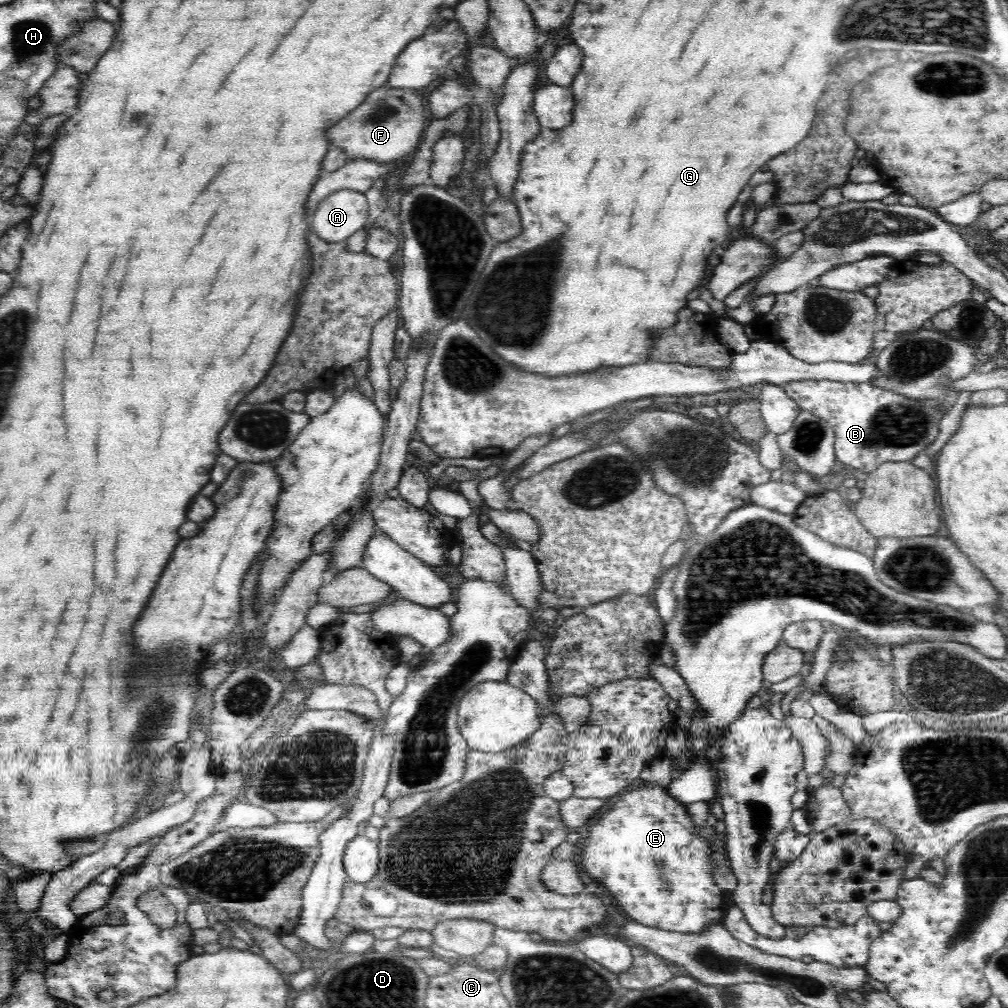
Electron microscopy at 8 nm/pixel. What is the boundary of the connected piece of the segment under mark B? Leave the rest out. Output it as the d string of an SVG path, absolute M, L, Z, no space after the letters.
M801 380L782 384L786 394L801 410L806 410L826 421L835 434L835 455L837 460L852 466L861 475L866 476L876 470L883 462L911 461L926 450L939 434L940 420L947 412L942 409L943 397L939 399L914 400L892 390L886 390L872 383L834 382L831 380Z

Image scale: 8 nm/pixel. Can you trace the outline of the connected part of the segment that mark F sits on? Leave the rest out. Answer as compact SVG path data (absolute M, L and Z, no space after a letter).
M380 88L368 94L368 98L358 108L354 108L350 114L346 114L338 126L330 130L330 138L336 146L344 150L352 159L368 159L376 162L393 162L396 159L408 154L410 150L419 146L424 138L426 122L424 121L424 108L422 98L414 94L414 90L394 88Z

